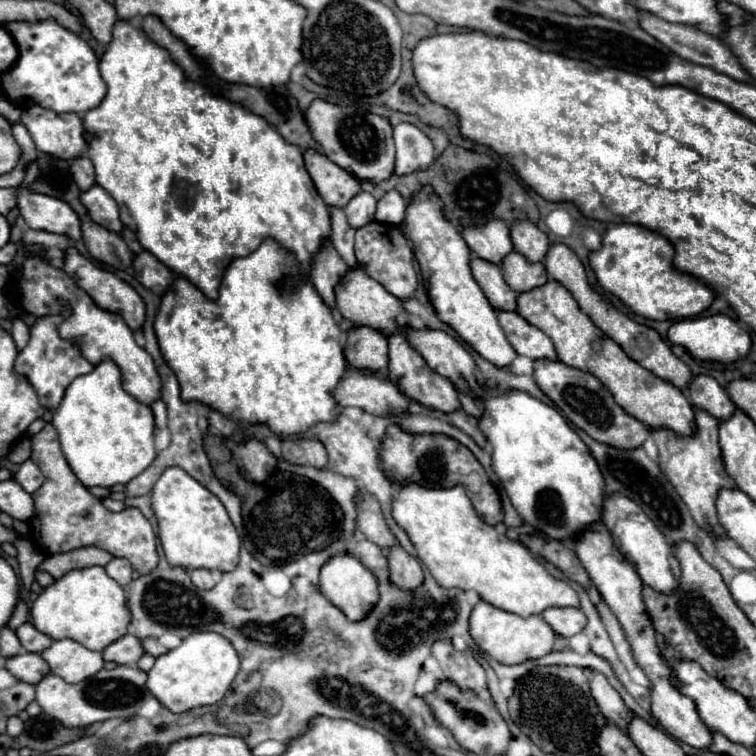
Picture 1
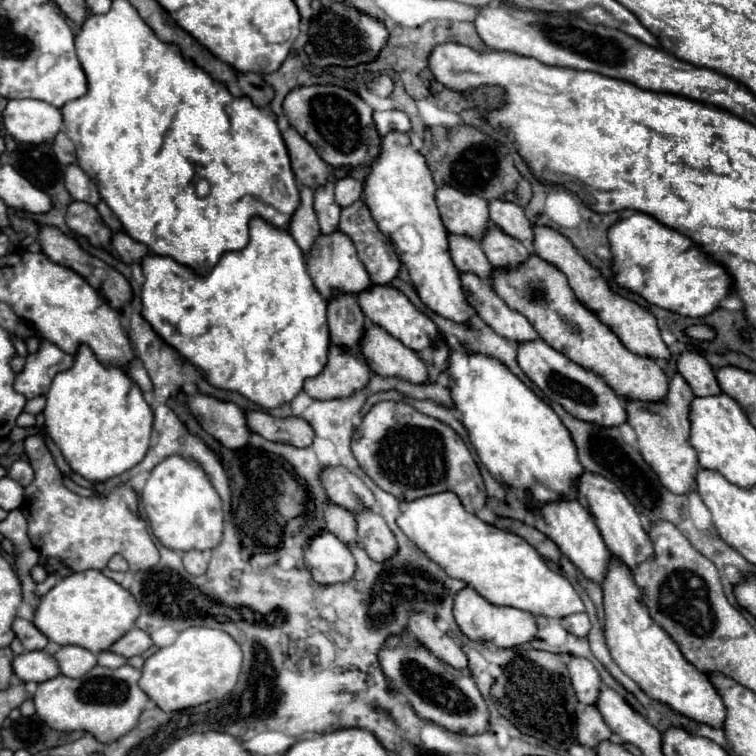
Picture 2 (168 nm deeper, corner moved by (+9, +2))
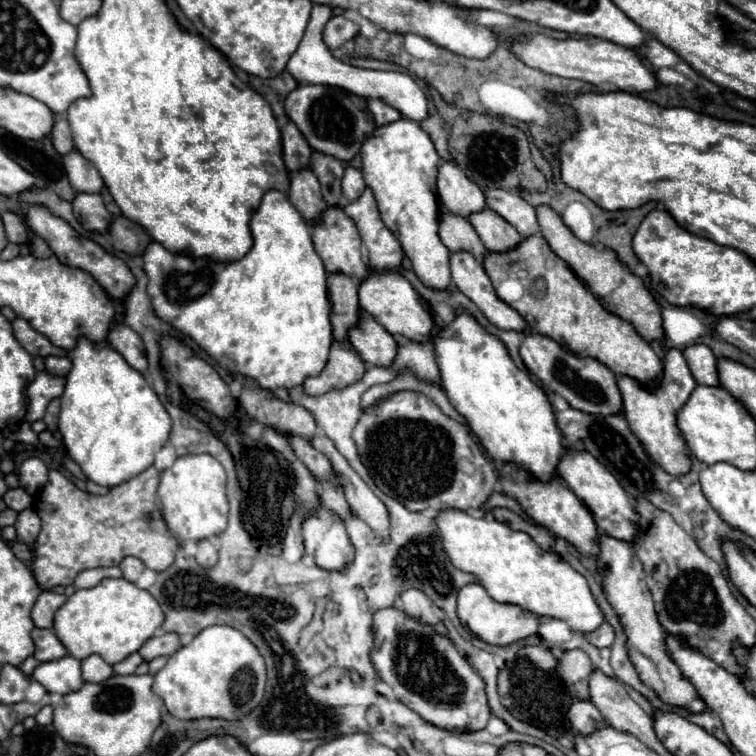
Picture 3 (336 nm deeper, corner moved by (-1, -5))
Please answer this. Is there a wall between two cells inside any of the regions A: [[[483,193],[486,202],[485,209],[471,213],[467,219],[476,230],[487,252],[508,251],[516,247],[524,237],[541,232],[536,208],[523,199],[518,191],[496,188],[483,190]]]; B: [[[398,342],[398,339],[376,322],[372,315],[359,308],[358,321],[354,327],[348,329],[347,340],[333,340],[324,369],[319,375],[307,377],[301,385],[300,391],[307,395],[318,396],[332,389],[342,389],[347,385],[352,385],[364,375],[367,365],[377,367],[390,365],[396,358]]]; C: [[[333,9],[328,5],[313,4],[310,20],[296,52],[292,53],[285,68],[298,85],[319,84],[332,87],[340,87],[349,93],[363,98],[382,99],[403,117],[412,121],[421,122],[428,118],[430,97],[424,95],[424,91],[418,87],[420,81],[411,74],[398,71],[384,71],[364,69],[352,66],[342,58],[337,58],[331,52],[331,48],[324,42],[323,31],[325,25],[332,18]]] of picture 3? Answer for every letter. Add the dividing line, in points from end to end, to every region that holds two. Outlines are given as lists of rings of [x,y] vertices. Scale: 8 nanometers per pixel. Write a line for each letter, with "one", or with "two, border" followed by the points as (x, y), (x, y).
A: two, border (486, 207), (492, 208), (498, 213), (522, 238)
B: two, border (345, 342), (356, 353), (366, 365)
C: one

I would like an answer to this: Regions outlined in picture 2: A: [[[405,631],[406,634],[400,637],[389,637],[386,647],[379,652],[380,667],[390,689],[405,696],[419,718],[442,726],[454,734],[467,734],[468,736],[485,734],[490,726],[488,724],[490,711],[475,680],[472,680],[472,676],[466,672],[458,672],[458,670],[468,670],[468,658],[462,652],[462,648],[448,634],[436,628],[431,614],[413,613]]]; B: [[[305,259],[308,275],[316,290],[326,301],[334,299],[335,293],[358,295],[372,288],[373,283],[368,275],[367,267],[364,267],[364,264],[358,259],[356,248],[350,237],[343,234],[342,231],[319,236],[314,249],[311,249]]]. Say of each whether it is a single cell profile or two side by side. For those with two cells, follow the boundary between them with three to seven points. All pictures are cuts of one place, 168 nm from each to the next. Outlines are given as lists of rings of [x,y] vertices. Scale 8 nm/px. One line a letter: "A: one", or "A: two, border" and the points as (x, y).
A: two, border (406, 634), (413, 635), (432, 654), (457, 670)
B: one

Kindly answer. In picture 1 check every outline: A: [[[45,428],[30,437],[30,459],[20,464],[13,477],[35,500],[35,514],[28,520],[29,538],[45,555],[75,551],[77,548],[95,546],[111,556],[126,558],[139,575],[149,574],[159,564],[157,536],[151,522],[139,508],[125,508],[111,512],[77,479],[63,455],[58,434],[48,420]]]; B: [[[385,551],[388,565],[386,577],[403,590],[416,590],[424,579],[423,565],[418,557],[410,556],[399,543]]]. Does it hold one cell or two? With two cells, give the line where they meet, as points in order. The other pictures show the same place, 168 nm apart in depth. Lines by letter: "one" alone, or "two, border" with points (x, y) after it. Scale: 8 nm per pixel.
A: two, border (30, 458), (39, 468), (44, 478), (42, 484), (31, 493)
B: one

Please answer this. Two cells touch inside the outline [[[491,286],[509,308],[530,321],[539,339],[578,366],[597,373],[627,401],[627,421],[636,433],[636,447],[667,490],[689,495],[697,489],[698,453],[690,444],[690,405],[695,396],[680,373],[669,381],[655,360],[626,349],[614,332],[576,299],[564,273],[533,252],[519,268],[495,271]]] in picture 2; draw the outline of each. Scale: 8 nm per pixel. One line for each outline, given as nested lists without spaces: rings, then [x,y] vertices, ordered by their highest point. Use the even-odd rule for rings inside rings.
[[[532,252],[519,268],[495,271],[491,286],[509,308],[530,321],[539,339],[578,366],[597,373],[616,395],[626,401],[666,401],[669,380],[662,368],[652,358],[638,356],[626,349],[614,332],[576,299],[564,273],[552,264]]]
[[[680,373],[669,381],[666,401],[647,403],[627,401],[628,424],[636,433],[636,447],[644,461],[650,465],[667,490],[677,495],[689,495],[697,489],[696,476],[699,472],[698,453],[690,444],[690,405],[694,394]]]

